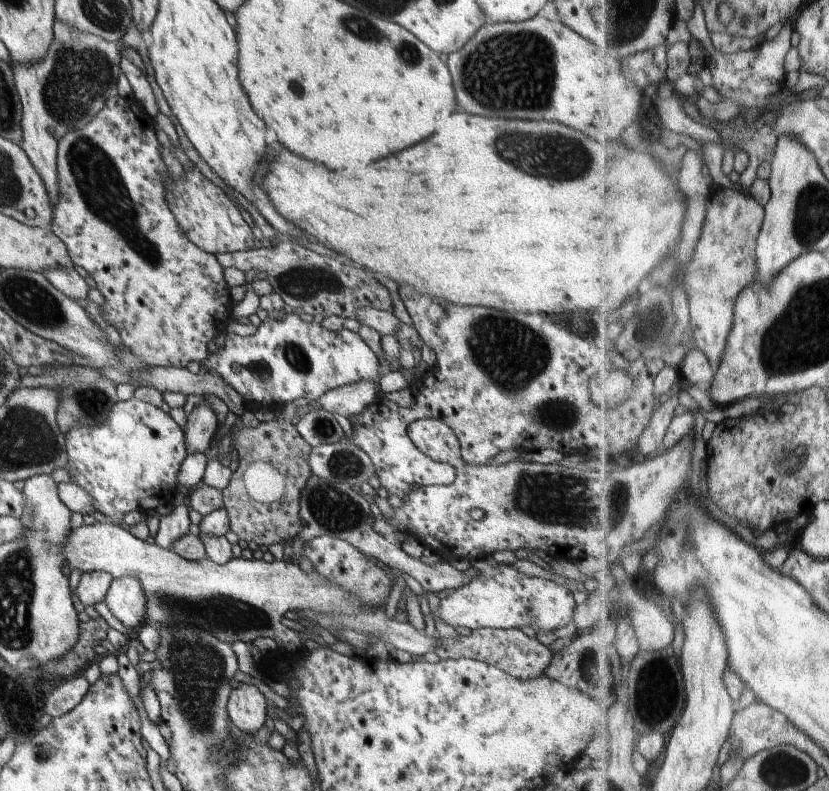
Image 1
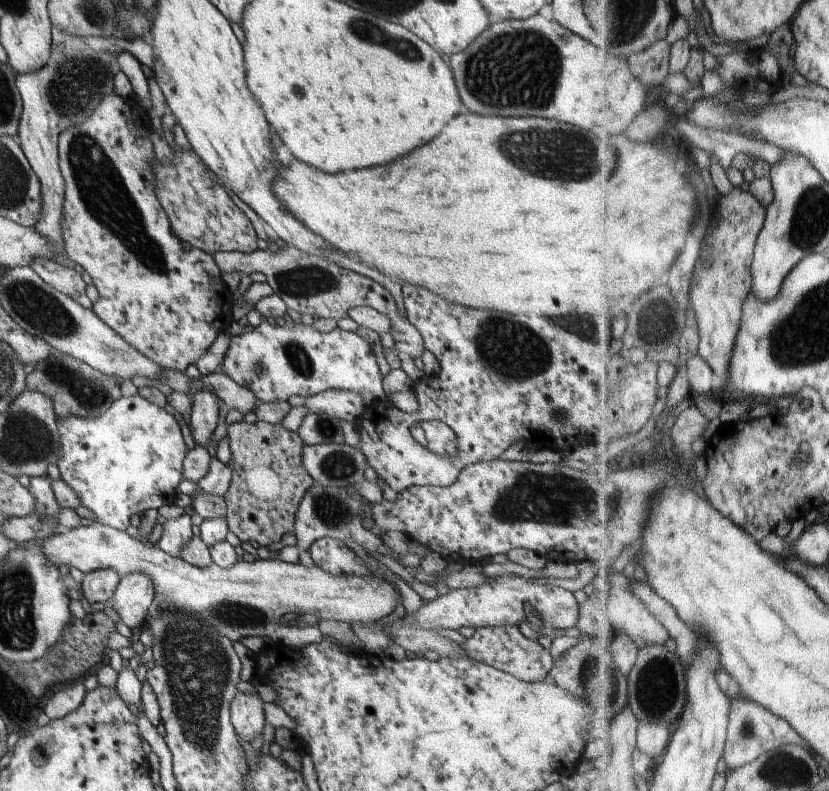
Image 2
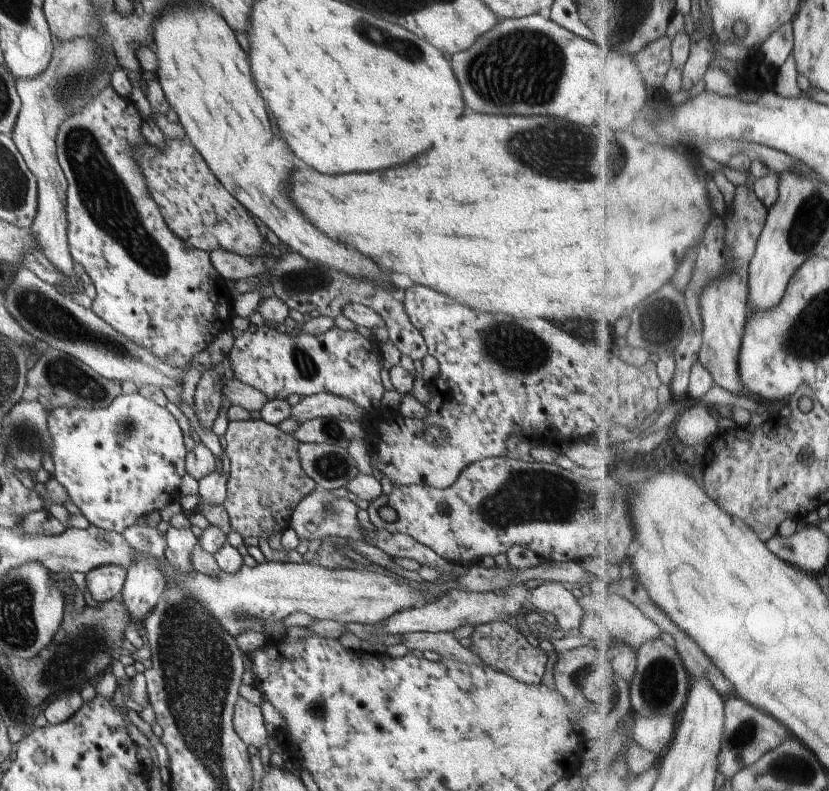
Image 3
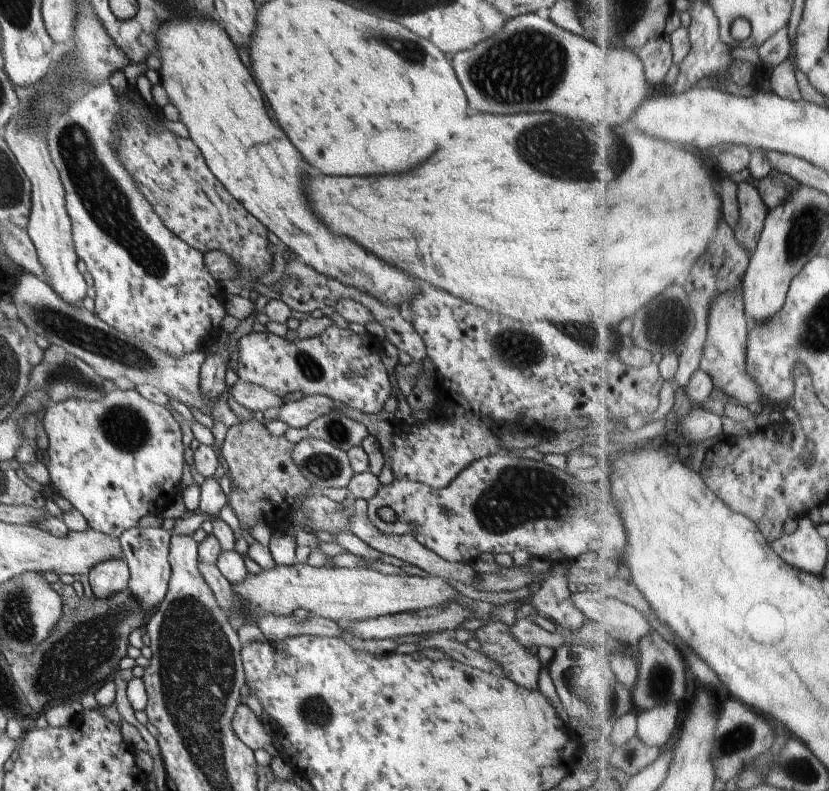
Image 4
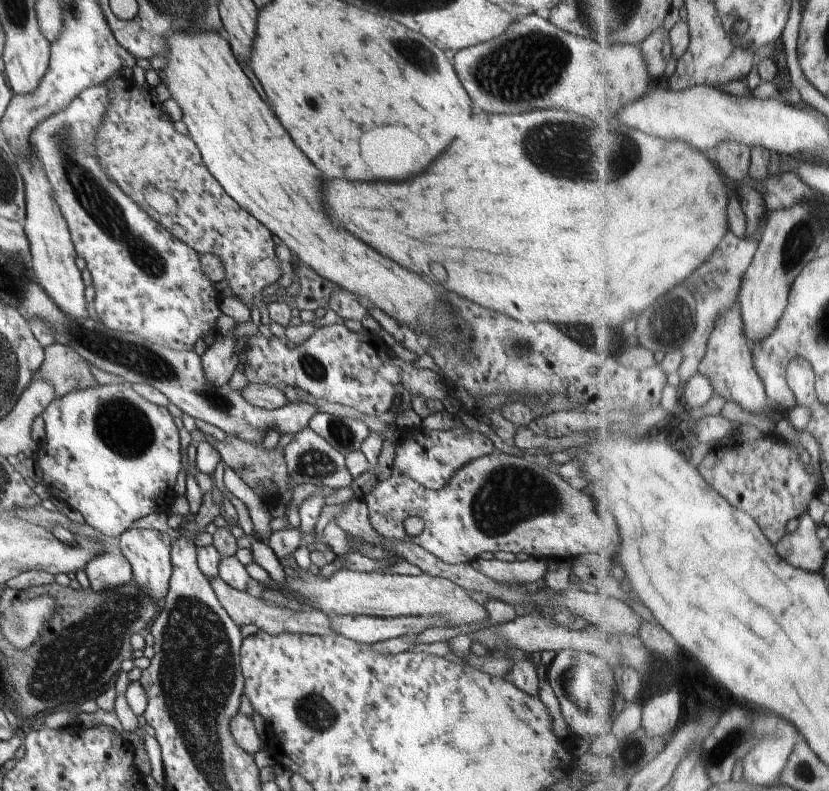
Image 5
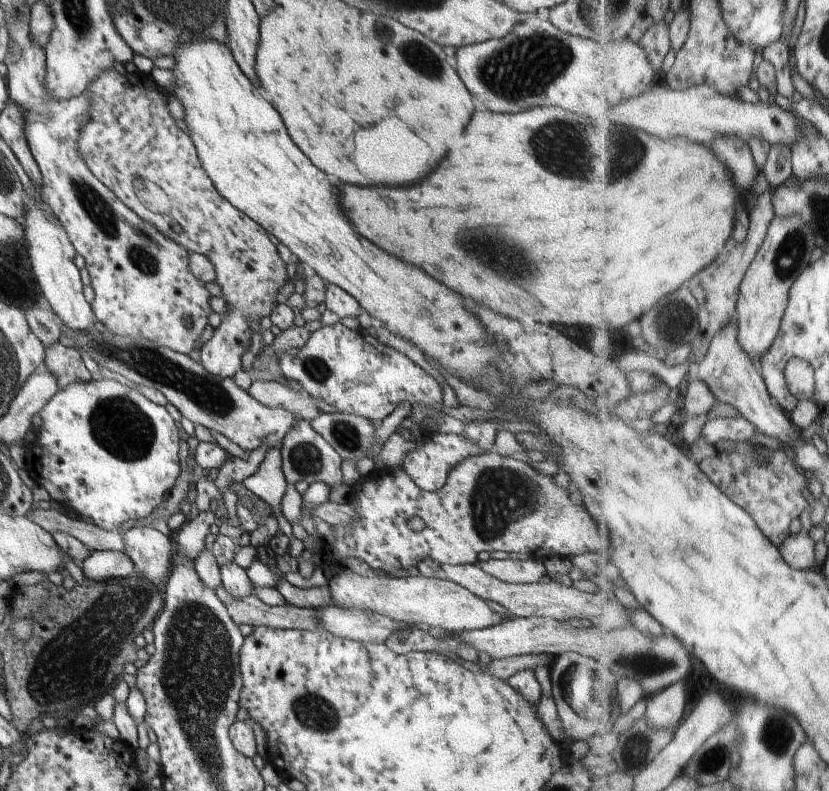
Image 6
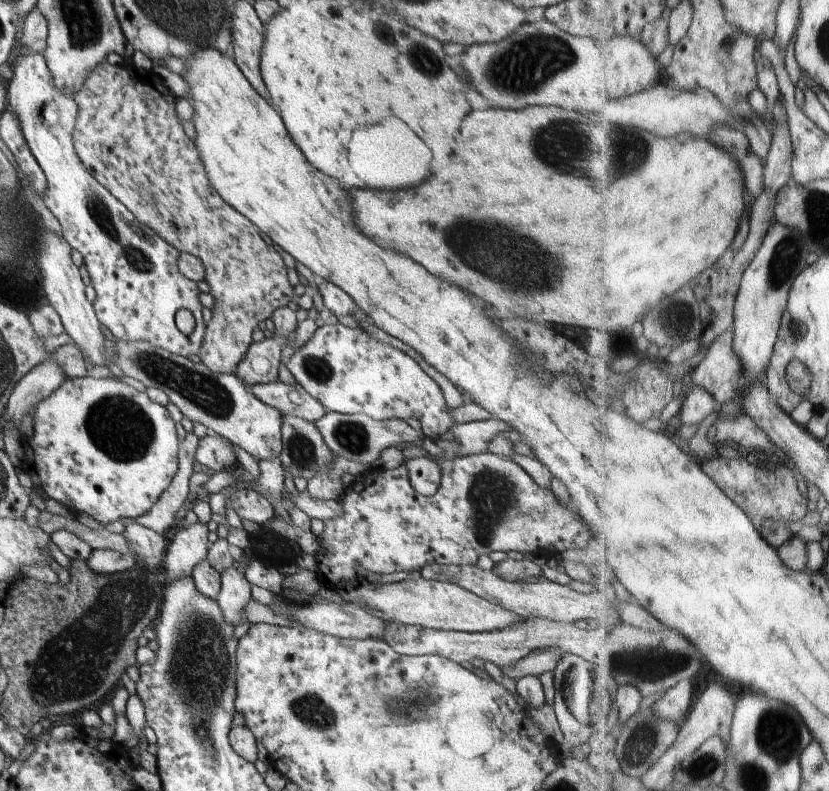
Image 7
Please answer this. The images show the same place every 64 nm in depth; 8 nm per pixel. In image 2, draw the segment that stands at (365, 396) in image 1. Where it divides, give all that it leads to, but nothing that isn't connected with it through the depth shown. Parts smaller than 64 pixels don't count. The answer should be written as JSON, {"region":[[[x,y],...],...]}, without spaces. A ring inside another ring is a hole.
{"region":[[[328,389],[306,399],[306,410],[319,416],[356,422],[366,413],[366,400],[350,390]]]}

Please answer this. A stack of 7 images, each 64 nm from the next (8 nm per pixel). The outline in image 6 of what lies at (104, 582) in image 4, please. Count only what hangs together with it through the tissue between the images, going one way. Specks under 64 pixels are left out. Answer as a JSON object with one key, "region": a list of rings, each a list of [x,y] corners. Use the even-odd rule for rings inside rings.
{"region":[[[92,551],[81,565],[85,577],[92,581],[130,577],[136,574],[135,565],[124,552]]]}

